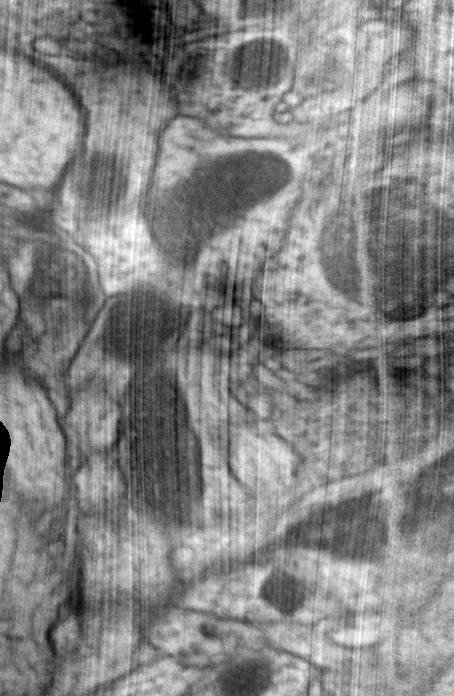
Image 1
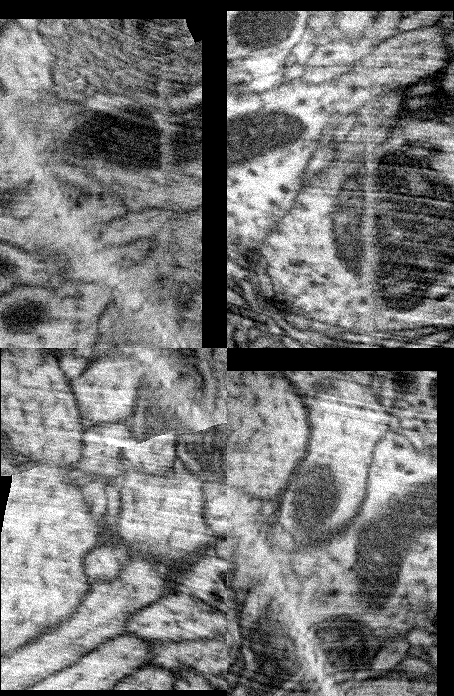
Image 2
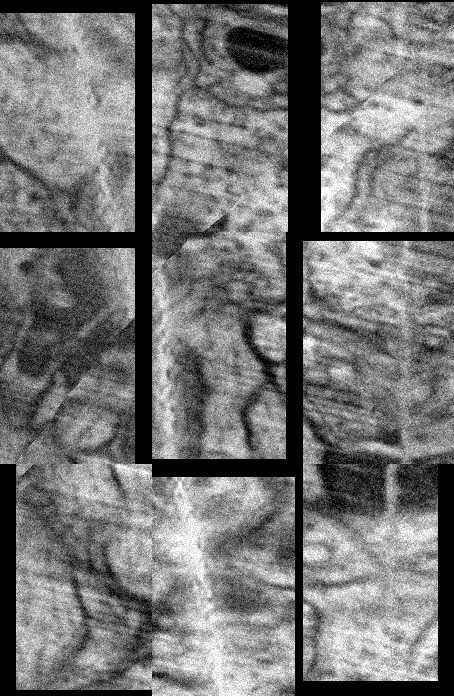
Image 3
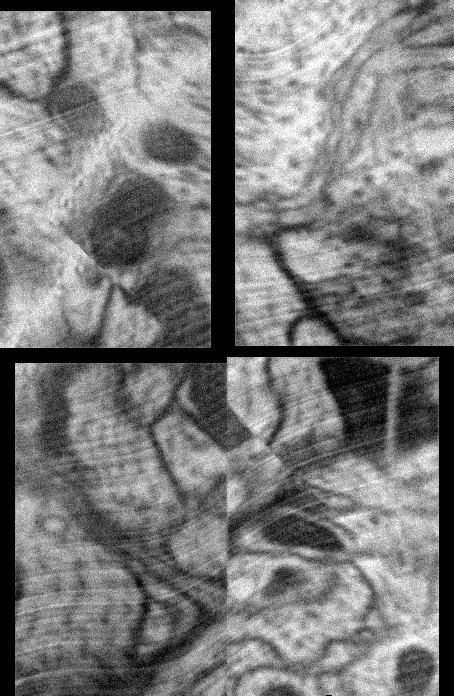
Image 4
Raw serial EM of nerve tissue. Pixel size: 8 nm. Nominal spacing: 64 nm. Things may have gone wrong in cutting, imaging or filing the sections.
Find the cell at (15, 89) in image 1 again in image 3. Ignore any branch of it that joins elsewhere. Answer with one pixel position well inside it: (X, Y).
(44, 118)

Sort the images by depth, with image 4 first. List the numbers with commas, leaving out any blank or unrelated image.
4, 3, 2, 1

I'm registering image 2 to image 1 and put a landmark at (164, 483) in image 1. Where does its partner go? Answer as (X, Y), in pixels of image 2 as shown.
(217, 433)

